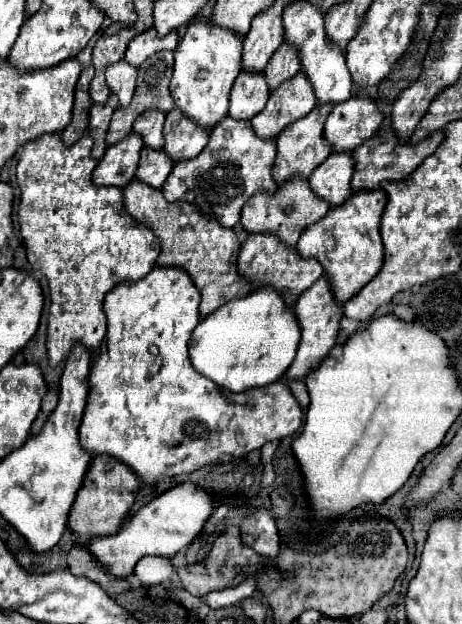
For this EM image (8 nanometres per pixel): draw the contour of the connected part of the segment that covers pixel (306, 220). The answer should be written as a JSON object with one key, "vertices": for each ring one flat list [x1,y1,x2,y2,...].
{"vertices":[[293,177,283,187,279,187,273,195,257,193,255,197,251,197,241,211,241,225,249,235,269,233,281,239,285,245,293,247,299,241,301,233,315,221,323,219,327,211,329,211,329,205,315,197,307,179,303,181,303,177]]}

